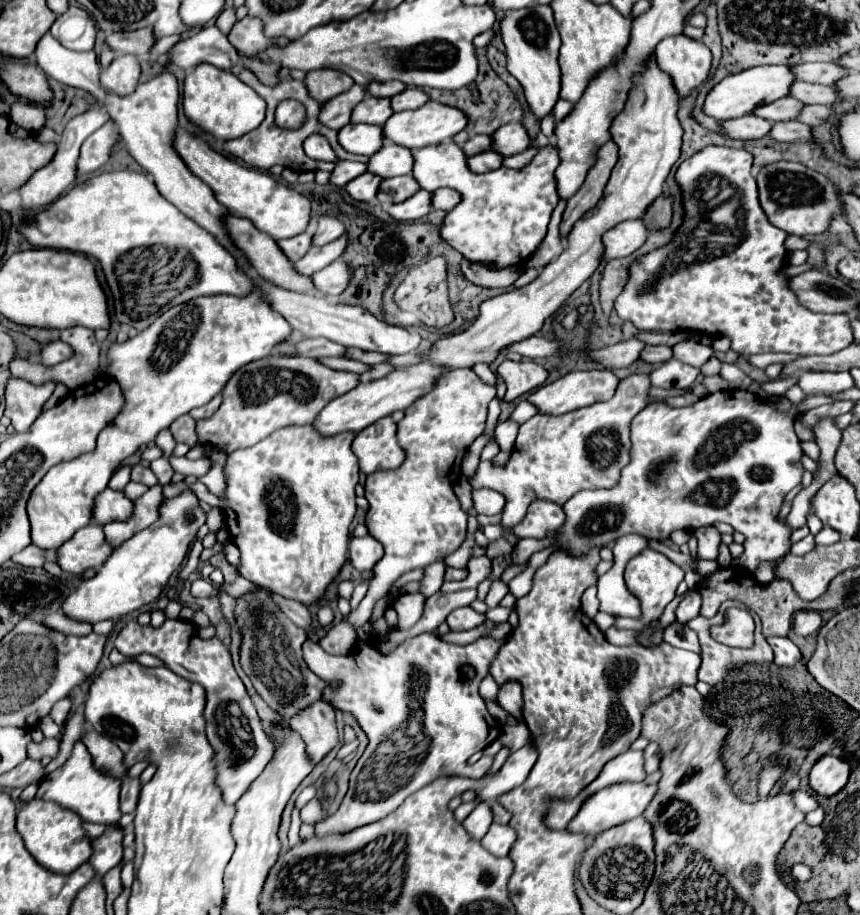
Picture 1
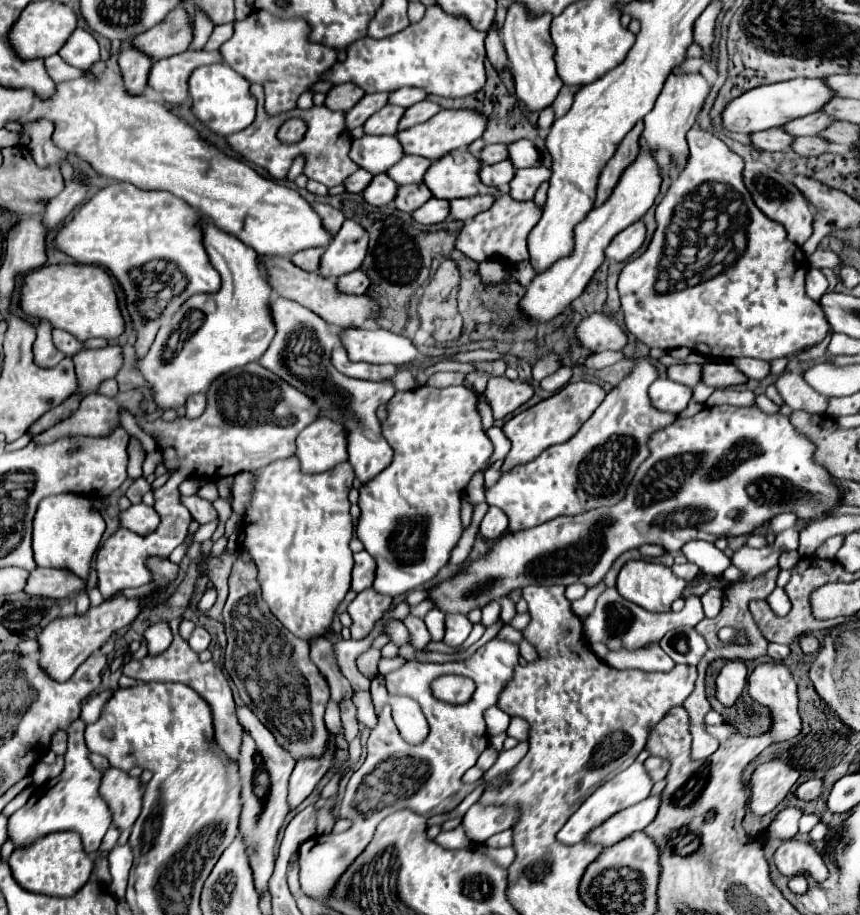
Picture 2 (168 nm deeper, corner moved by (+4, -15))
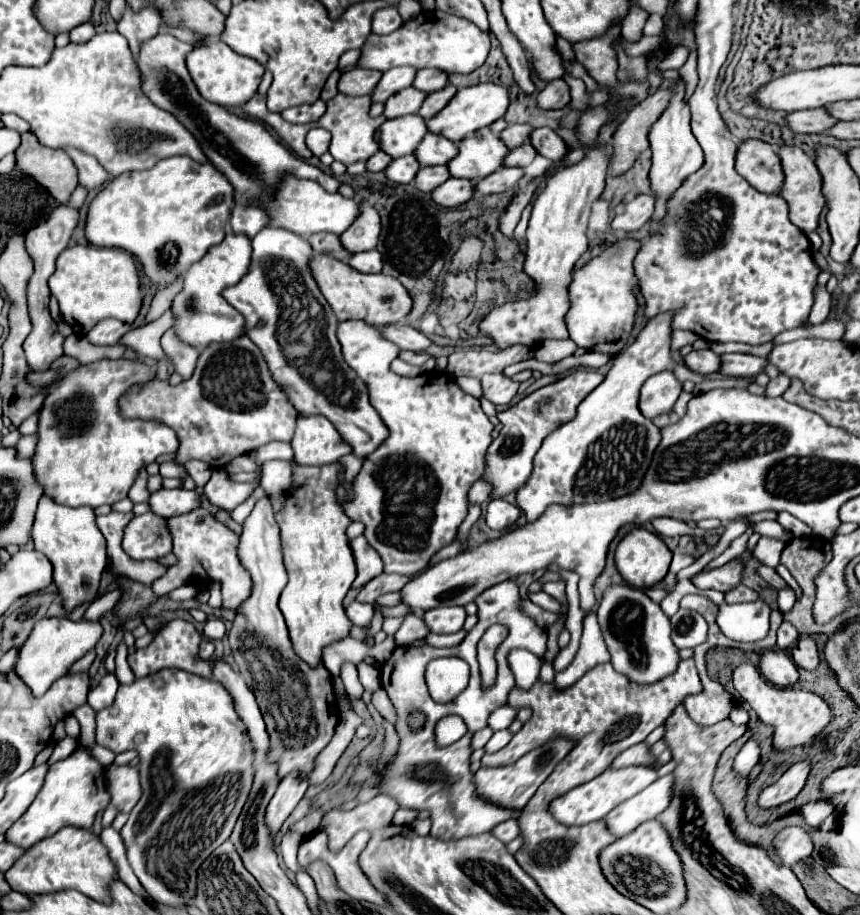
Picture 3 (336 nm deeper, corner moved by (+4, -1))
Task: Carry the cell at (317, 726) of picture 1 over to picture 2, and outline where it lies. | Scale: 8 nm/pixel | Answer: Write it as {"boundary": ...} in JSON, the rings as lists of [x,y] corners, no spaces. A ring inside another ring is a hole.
{"boundary":[[[330,737],[328,749],[324,757],[320,759],[304,759],[298,761],[292,775],[290,775],[290,787],[288,787],[288,805],[290,809],[296,809],[318,785],[318,781],[324,777],[324,773],[330,767],[330,759],[334,755],[334,741]]]}

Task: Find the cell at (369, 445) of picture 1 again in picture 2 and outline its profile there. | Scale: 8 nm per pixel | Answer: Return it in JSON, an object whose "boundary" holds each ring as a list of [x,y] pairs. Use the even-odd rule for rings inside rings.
{"boundary":[[[274,297],[270,305],[270,313],[276,325],[276,337],[272,339],[268,351],[258,363],[268,371],[276,373],[292,387],[298,387],[298,391],[302,391],[304,395],[310,395],[310,399],[314,397],[314,403],[318,403],[320,407],[318,417],[328,417],[338,423],[342,421],[342,427],[346,427],[346,433],[350,435],[348,453],[354,475],[362,483],[370,481],[382,469],[386,469],[392,459],[392,449],[380,433],[380,421],[376,417],[376,411],[396,393],[394,383],[372,383],[342,375],[330,363],[330,353],[334,345],[340,343],[340,335],[322,317],[314,315],[314,311],[308,311],[300,303],[282,297]]]}

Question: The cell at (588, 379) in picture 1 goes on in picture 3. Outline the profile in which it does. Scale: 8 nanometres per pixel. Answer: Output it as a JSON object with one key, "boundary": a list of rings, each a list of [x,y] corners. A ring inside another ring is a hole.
{"boundary":[[[594,369],[574,371],[568,377],[558,379],[556,383],[550,383],[550,385],[534,391],[532,395],[524,397],[520,403],[498,413],[498,421],[502,423],[502,429],[486,453],[488,469],[484,473],[484,477],[494,485],[492,499],[502,497],[510,491],[516,491],[518,487],[524,485],[524,481],[528,479],[530,469],[532,469],[532,457],[540,449],[542,439],[548,433],[552,433],[554,429],[558,429],[560,425],[572,421],[580,401],[584,401],[584,397],[588,393],[592,393],[600,385],[602,379],[604,377]]]}

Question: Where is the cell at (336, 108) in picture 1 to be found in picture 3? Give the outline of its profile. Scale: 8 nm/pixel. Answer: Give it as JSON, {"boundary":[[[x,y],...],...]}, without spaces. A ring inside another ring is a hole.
{"boundary":[[[408,67],[386,71],[370,95],[372,103],[384,103],[396,91],[410,87],[410,81],[414,81],[414,73],[416,69],[408,69]]]}

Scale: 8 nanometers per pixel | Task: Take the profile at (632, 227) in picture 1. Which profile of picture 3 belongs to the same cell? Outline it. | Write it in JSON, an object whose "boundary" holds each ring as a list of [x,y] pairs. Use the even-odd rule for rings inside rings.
{"boundary":[[[650,195],[634,197],[622,215],[616,215],[612,221],[612,231],[618,233],[632,233],[638,231],[654,213],[654,199]]]}

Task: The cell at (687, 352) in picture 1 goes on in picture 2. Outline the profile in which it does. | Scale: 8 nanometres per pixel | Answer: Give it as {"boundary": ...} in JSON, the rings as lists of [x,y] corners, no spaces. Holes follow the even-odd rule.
{"boundary":[[[704,363],[702,365],[702,383],[714,387],[714,389],[722,389],[722,387],[736,387],[746,383],[748,377],[738,371],[732,363]]]}

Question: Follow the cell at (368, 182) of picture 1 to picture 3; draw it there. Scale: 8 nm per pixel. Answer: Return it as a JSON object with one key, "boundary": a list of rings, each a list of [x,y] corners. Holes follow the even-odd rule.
{"boundary":[[[406,155],[406,157],[398,157],[394,159],[386,169],[386,179],[394,181],[394,183],[410,183],[418,171],[418,161],[414,159],[414,155]]]}

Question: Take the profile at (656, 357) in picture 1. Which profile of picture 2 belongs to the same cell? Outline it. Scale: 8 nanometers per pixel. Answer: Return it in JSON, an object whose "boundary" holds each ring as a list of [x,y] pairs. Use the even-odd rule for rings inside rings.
{"boundary":[[[682,363],[682,365],[672,365],[668,367],[668,377],[672,381],[678,381],[682,385],[694,387],[702,381],[702,365],[698,363]]]}

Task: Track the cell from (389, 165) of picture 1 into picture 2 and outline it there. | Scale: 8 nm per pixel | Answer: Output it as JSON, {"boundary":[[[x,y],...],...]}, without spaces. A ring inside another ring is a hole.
{"boundary":[[[404,155],[394,167],[388,169],[388,175],[390,175],[398,185],[422,183],[424,173],[428,171],[430,165],[432,165],[430,159],[422,159],[422,157],[418,157],[418,155]]]}

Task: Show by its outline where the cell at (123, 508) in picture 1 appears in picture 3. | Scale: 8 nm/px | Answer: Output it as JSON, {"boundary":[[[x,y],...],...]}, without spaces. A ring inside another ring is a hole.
{"boundary":[[[158,489],[150,493],[148,505],[154,515],[168,519],[172,515],[182,515],[196,509],[200,505],[200,495],[186,489]]]}

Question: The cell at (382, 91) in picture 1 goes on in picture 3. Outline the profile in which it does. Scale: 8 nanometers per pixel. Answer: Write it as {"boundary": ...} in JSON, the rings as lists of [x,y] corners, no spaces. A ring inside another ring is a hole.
{"boundary":[[[420,69],[414,77],[412,87],[420,89],[424,93],[432,93],[432,91],[442,89],[446,85],[446,79],[448,79],[448,75],[440,73],[440,69]]]}

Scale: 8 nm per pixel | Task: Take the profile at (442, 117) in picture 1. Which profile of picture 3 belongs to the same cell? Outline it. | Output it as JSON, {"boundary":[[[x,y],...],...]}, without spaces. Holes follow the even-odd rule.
{"boundary":[[[480,83],[480,85],[474,85],[474,87],[458,89],[458,93],[450,99],[450,103],[442,111],[438,111],[434,117],[426,119],[426,127],[428,127],[430,133],[442,135],[448,141],[456,143],[462,137],[474,133],[476,129],[488,127],[490,123],[494,123],[496,119],[500,119],[506,113],[508,103],[510,101],[508,101],[506,89],[502,89],[500,85],[494,85],[494,83]]]}

